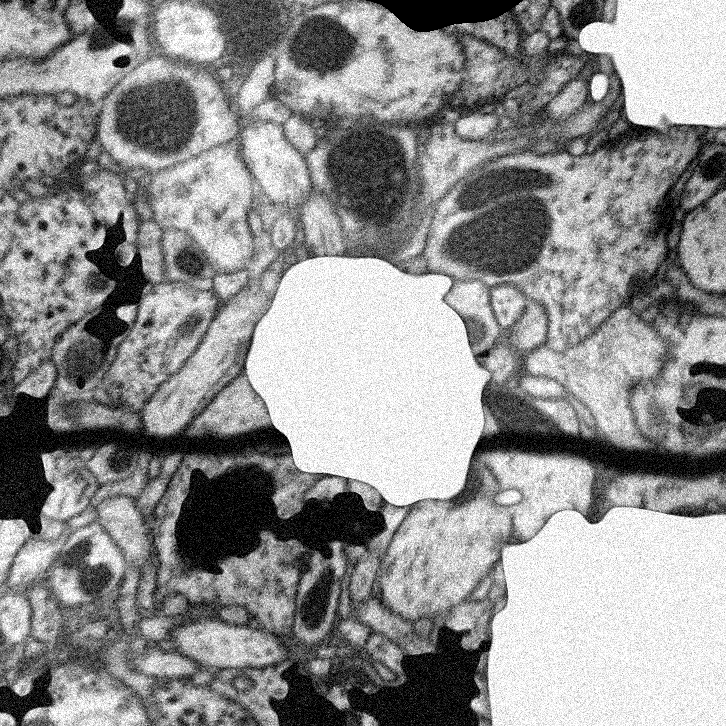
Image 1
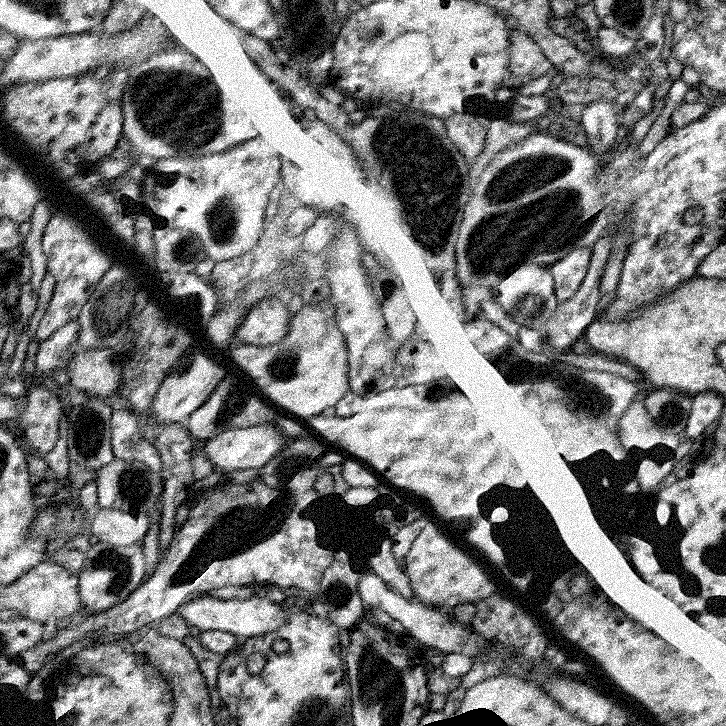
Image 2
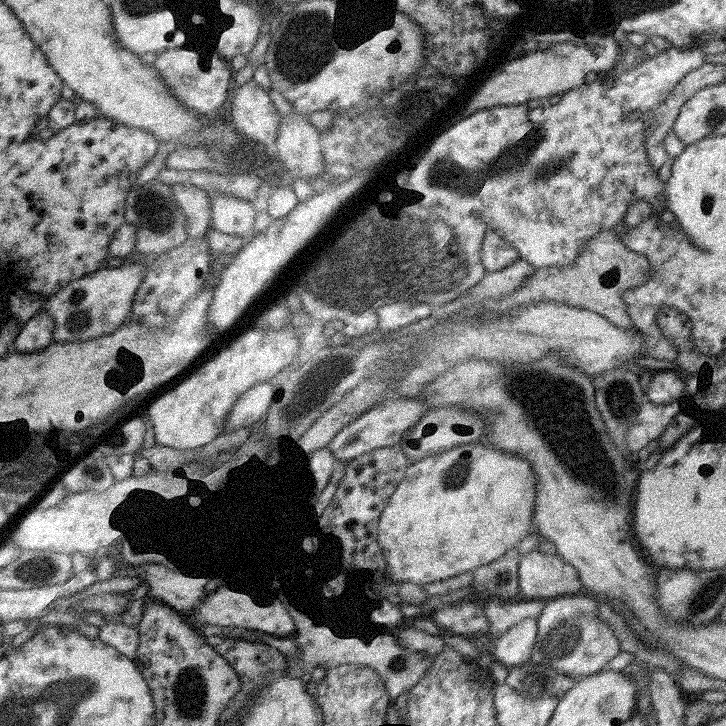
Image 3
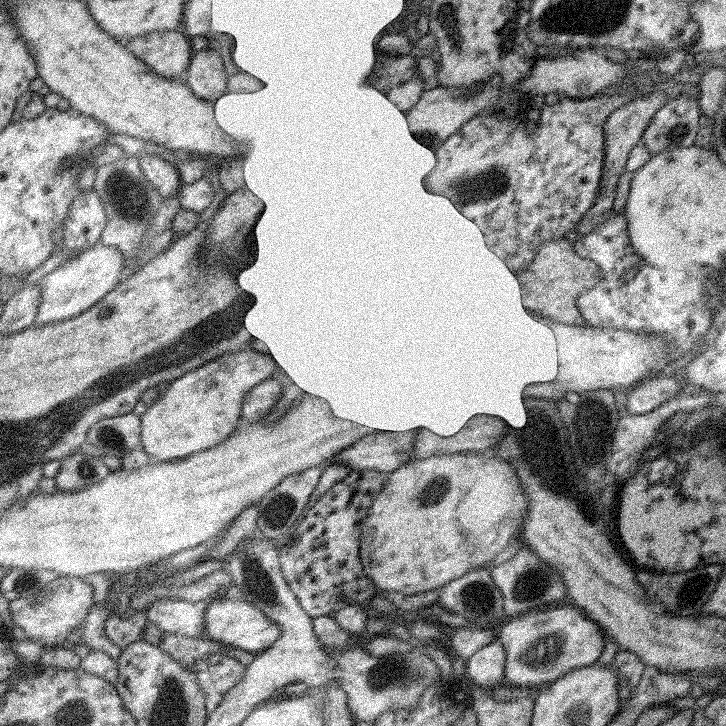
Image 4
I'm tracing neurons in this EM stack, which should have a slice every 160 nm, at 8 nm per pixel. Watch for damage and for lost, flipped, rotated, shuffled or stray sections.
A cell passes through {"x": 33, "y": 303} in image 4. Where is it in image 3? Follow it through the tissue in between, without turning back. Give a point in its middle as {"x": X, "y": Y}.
{"x": 37, "y": 334}

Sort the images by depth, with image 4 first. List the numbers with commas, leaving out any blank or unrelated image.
4, 3, 1, 2

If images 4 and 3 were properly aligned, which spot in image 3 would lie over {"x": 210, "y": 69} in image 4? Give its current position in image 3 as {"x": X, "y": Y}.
{"x": 247, "y": 91}

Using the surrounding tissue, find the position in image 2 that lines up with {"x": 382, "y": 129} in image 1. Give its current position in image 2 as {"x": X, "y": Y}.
{"x": 418, "y": 114}

